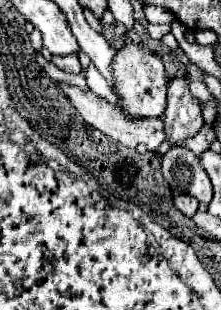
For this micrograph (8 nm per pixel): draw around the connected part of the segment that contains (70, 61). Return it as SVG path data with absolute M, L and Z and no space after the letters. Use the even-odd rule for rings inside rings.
M53 56L51 64L61 68L63 72L73 72L73 74L81 72L81 62L77 56Z

